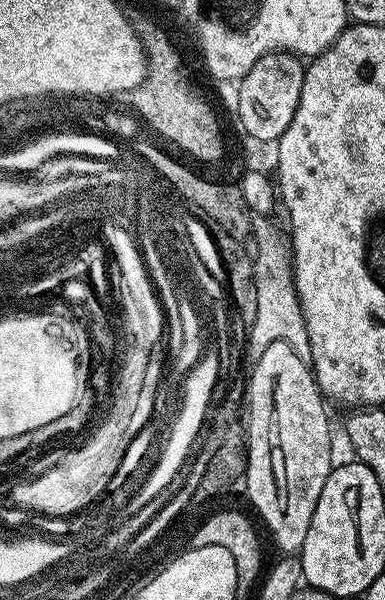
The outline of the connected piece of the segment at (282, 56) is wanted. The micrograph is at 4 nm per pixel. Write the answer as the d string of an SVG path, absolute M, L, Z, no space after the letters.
M287 51L266 54L257 60L257 64L238 83L240 94L237 120L240 120L246 135L267 142L279 140L292 123L293 113L300 102L305 70L304 61Z

